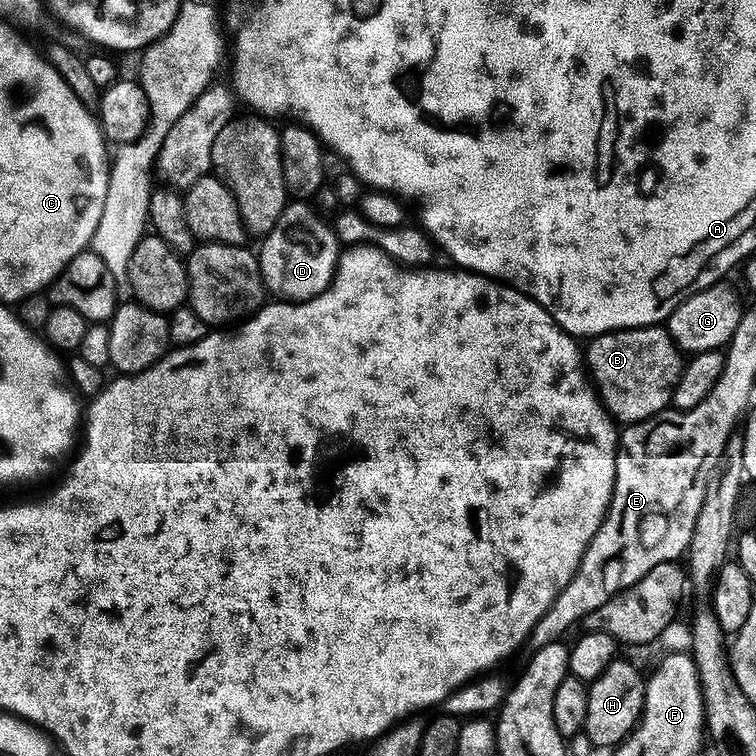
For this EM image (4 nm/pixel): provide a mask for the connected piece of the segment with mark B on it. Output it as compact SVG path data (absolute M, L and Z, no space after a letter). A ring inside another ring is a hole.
M647 324L645 328L621 328L618 332L603 332L600 336L593 336L587 344L582 352L587 375L598 393L601 404L613 421L624 426L637 424L639 420L665 411L671 405L672 391L675 390L680 377L682 352L676 347L667 327Z

